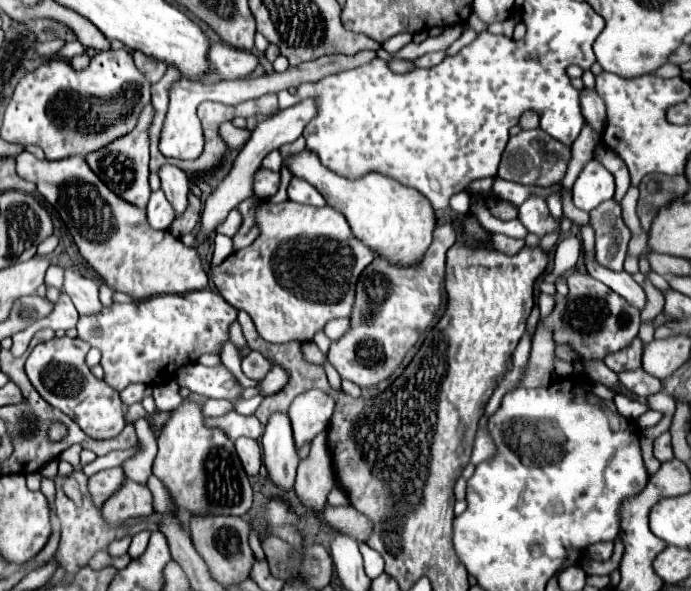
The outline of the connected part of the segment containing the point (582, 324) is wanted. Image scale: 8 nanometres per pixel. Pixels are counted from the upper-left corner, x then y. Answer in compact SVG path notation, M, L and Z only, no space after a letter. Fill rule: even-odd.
M570 272L568 276L568 296L558 298L554 310L546 316L540 318L540 328L546 328L552 332L552 338L556 344L564 344L570 346L580 360L604 360L608 354L614 354L622 348L626 348L636 336L638 336L638 328L640 328L640 314L634 312L632 308L628 308L628 304L610 288L606 288L606 284L602 284L600 280L592 278L590 274L580 274L580 272Z

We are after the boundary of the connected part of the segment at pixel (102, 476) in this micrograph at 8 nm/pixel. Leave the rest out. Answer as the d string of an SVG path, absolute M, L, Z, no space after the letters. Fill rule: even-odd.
M122 468L102 470L102 472L94 474L94 476L90 476L88 484L90 484L90 492L92 492L92 496L94 496L94 502L96 502L98 506L102 506L102 502L104 502L110 494L114 494L114 492L118 490L118 486L122 484L122 480L124 480Z

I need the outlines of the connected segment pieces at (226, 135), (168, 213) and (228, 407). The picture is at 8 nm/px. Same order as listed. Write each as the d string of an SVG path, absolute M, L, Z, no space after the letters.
M225 122L219 127L219 134L227 145L234 149L240 149L249 140L251 132L247 129L240 129L231 122Z
M152 192L148 202L148 224L154 230L168 230L168 226L174 220L174 210L170 208L170 202L166 200L164 192Z
M208 399L202 406L202 411L206 417L217 417L233 410L232 403L227 400Z

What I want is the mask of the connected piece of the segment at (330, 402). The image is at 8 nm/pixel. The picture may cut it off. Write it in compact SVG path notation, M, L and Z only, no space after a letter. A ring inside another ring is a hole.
M308 390L302 396L298 396L288 410L296 446L300 448L302 444L312 442L312 438L318 432L326 430L332 414L334 414L334 398L328 392Z

